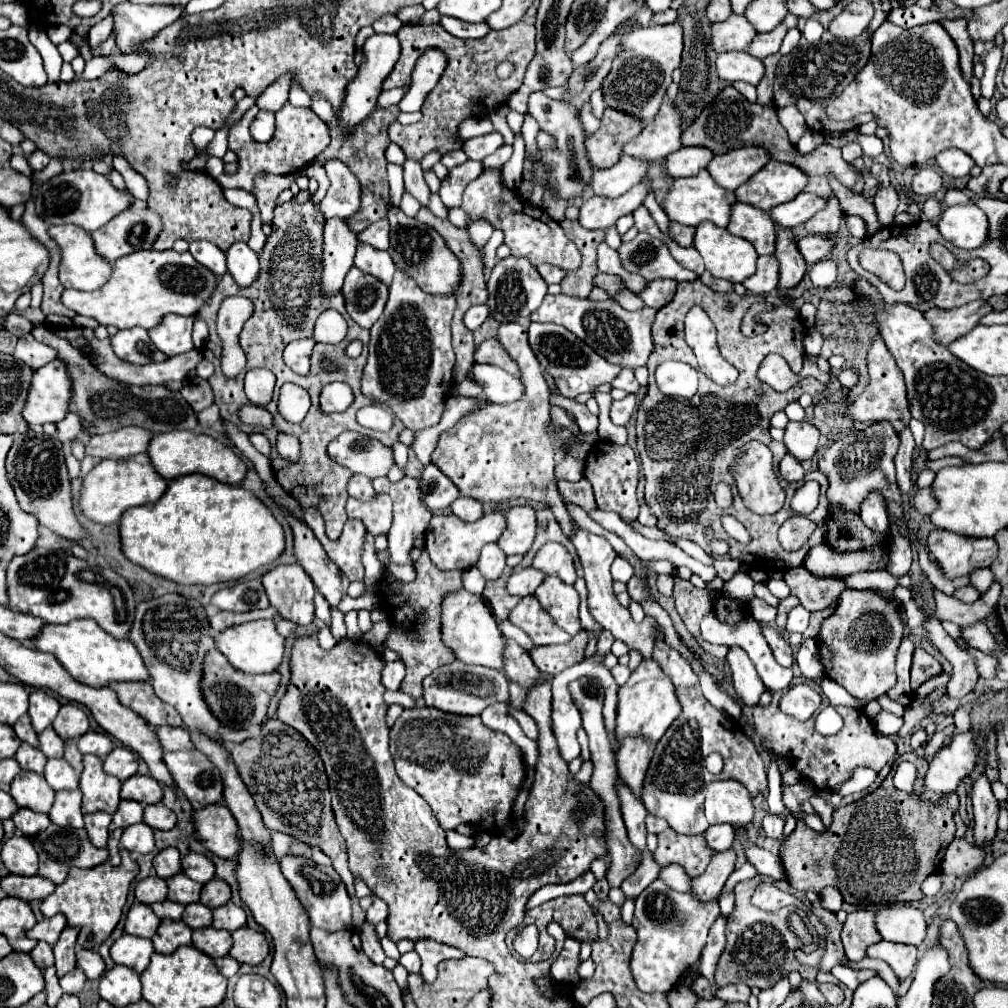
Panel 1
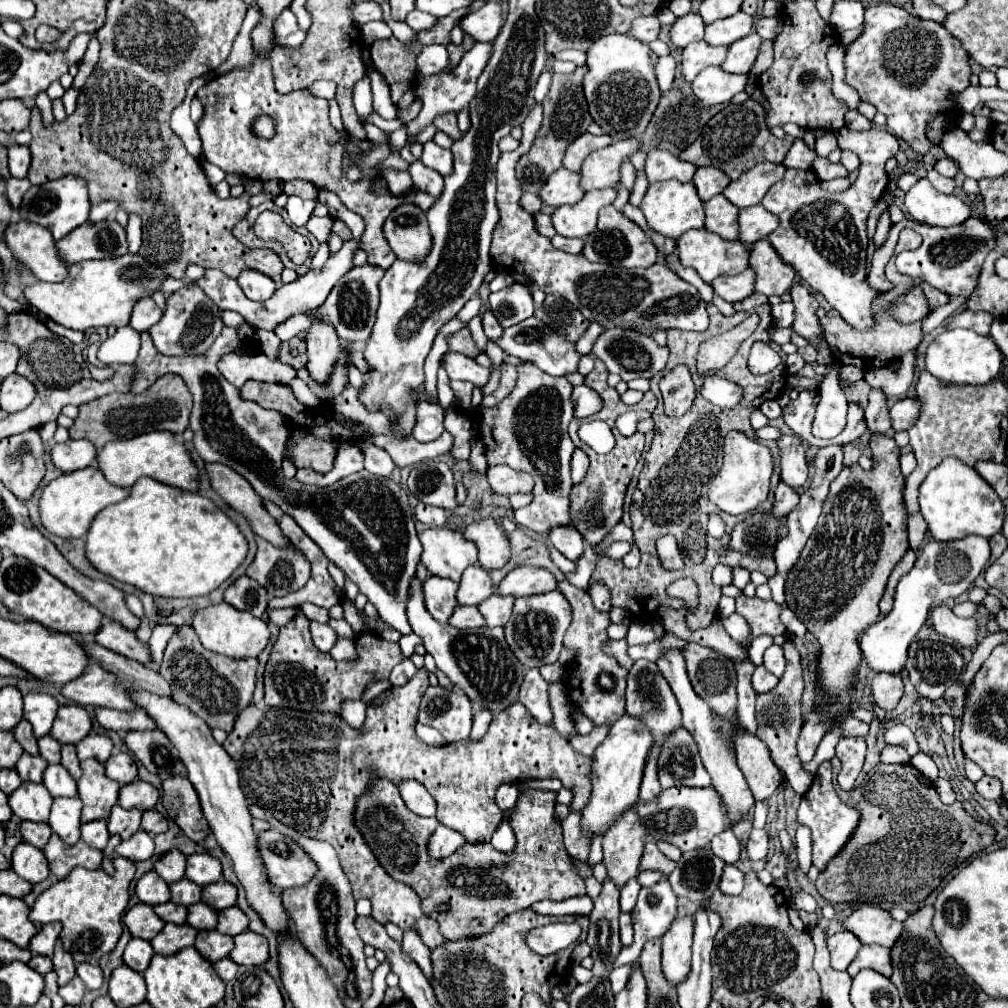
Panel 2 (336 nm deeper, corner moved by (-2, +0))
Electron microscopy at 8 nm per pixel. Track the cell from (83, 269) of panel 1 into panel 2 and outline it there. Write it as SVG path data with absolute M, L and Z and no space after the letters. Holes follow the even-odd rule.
M17 221L7 227L5 241L11 253L29 267L39 281L65 281L69 263L61 261L49 229L37 223Z

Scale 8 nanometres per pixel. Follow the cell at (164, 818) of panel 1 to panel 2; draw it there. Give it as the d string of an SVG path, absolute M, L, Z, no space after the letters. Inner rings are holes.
M151 809L151 811L145 811L145 813L143 813L141 827L143 827L147 833L157 835L157 833L167 831L167 819L165 819L165 817L163 817L159 811Z

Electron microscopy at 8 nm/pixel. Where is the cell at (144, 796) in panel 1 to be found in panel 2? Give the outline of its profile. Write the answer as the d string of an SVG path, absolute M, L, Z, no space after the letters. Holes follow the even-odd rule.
M141 779L131 781L129 785L121 787L121 793L119 793L119 805L123 809L135 807L139 811L147 811L155 807L157 799L159 799L159 791L151 783L145 783Z

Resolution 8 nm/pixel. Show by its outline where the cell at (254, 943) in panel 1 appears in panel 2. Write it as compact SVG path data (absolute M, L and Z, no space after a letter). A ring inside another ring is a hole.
M243 931L235 937L235 949L229 955L237 965L263 965L269 959L267 939L253 931Z

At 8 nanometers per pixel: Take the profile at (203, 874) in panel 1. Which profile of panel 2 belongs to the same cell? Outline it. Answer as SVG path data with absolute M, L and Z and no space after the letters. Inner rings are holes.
M195 853L187 857L187 879L195 881L197 885L209 885L221 879L221 863L211 857L209 853Z

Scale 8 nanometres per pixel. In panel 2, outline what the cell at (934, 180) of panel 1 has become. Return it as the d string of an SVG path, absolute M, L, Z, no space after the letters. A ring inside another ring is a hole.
M929 169L929 171L927 171L927 179L929 179L929 183L931 183L937 191L941 191L941 193L945 193L945 195L951 195L953 189L955 189L955 181L939 175L935 169Z

